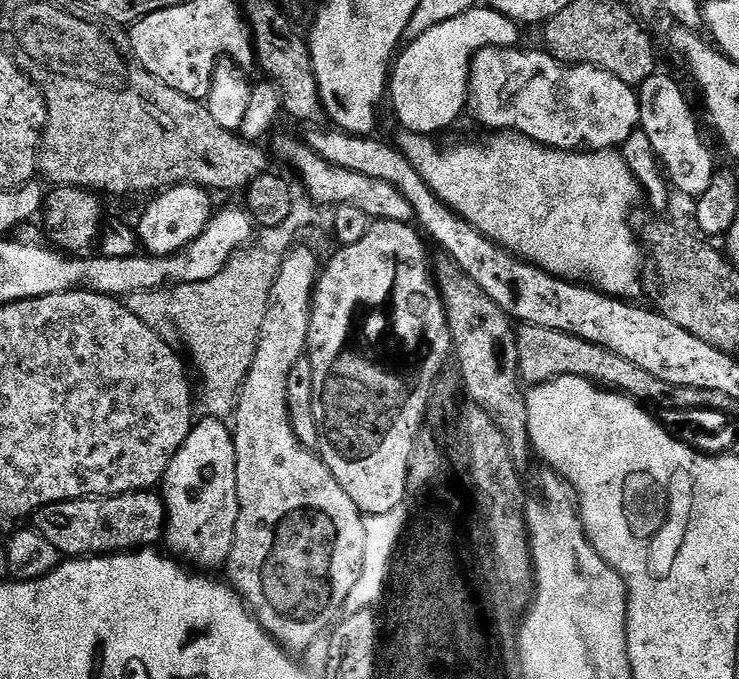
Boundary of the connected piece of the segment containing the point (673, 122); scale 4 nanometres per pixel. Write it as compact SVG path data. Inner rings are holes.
M663 72L651 75L639 85L640 128L652 142L660 164L669 183L689 199L695 200L704 194L716 173L714 156L704 143L698 120L679 84Z

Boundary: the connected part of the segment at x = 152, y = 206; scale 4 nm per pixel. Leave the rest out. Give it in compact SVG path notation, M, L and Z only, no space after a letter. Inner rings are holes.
M173 184L172 187L153 195L149 199L153 200L145 206L144 213L140 216L140 224L135 225L143 251L149 257L161 258L174 256L183 248L188 248L190 242L198 238L198 234L208 229L214 215L211 198L213 199L209 189L199 188L196 184Z

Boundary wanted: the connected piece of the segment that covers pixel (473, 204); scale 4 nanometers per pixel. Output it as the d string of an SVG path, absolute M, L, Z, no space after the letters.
M407 130L399 133L400 142L398 149L405 158L413 164L414 170L425 180L434 195L442 201L445 206L452 209L466 223L472 224L478 231L490 239L496 245L508 252L515 254L523 261L536 265L542 271L550 275L559 276L563 280L576 282L591 282L597 289L607 296L623 298L625 301L635 301L635 296L640 292L640 271L646 264L646 252L641 241L632 233L632 224L628 221L628 215L632 212L632 207L639 200L642 200L642 189L634 174L631 173L623 155L616 150L569 150L566 148L547 148L544 144L536 144L530 138L519 136L516 132L497 131L495 134L488 134L485 140L468 140L465 144L448 144L445 148L436 149L436 144L431 135Z

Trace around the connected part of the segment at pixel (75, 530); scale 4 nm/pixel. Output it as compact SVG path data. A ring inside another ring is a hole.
M152 490L51 504L37 510L35 520L35 530L68 558L111 556L144 550L164 540L166 527L164 501Z

